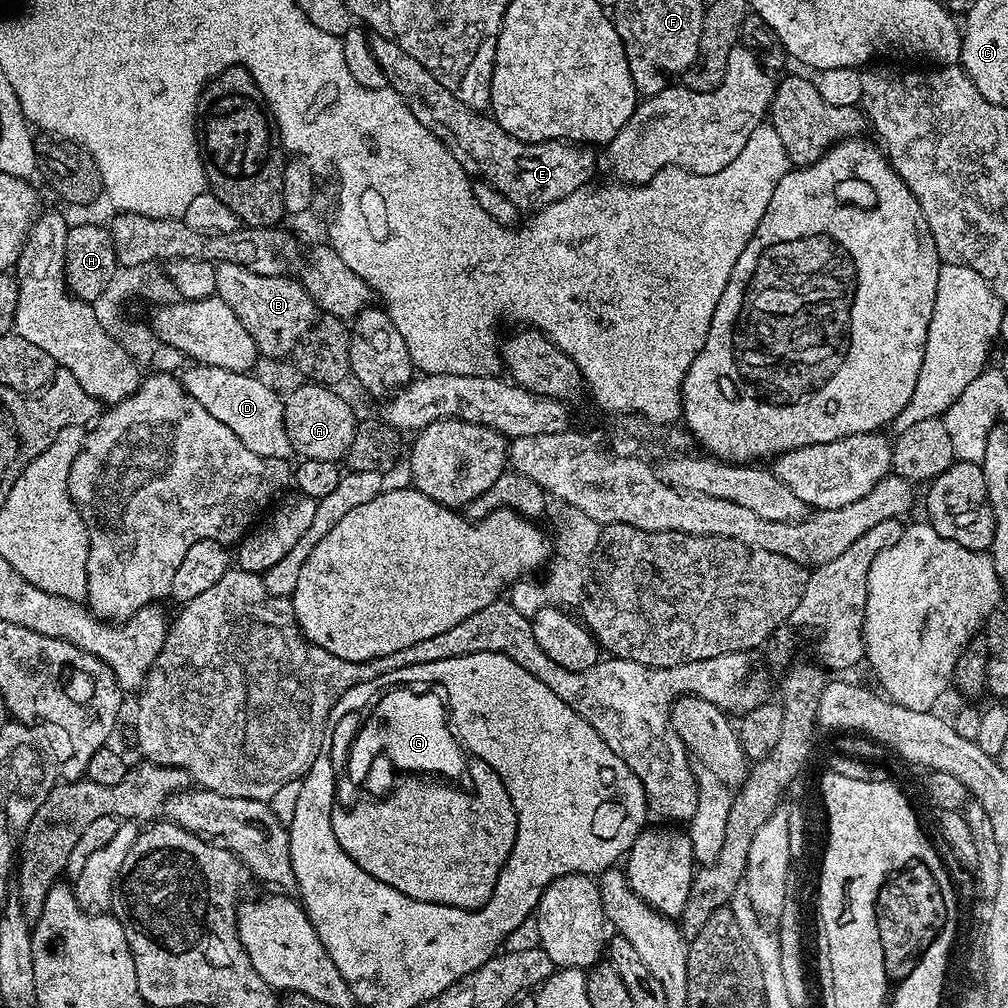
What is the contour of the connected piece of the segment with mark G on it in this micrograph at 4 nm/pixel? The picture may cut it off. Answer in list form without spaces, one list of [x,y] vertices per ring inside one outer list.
[[[395,688],[377,699],[373,707],[374,713],[353,735],[348,761],[344,765],[351,783],[363,783],[360,772],[368,774],[370,764],[380,754],[404,772],[448,774],[454,778],[467,773],[466,754],[448,723],[445,701],[439,693],[428,692],[431,691]]]

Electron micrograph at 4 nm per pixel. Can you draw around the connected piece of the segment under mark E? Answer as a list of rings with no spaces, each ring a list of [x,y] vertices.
[[[373,35],[370,39],[370,50],[378,66],[382,66],[387,87],[393,88],[402,97],[406,102],[407,111],[412,117],[418,118],[422,126],[426,126],[428,135],[438,138],[439,144],[450,150],[452,157],[460,163],[461,169],[469,177],[479,178],[494,190],[500,191],[516,210],[545,208],[550,202],[558,202],[585,187],[589,183],[588,179],[595,174],[595,147],[573,144],[566,140],[547,140],[537,144],[522,142],[506,134],[506,130],[502,130],[502,126],[498,126],[498,122],[493,120],[491,115],[481,114],[477,109],[468,108],[458,102],[458,98],[454,98],[454,94],[450,94],[450,90],[446,90],[446,86],[442,86],[442,82],[438,82],[438,78],[434,78],[434,74],[430,74],[430,70],[426,70],[422,62],[418,62],[418,58],[410,58],[410,54],[406,54],[406,50],[402,50],[402,46],[396,43],[395,39]]]

